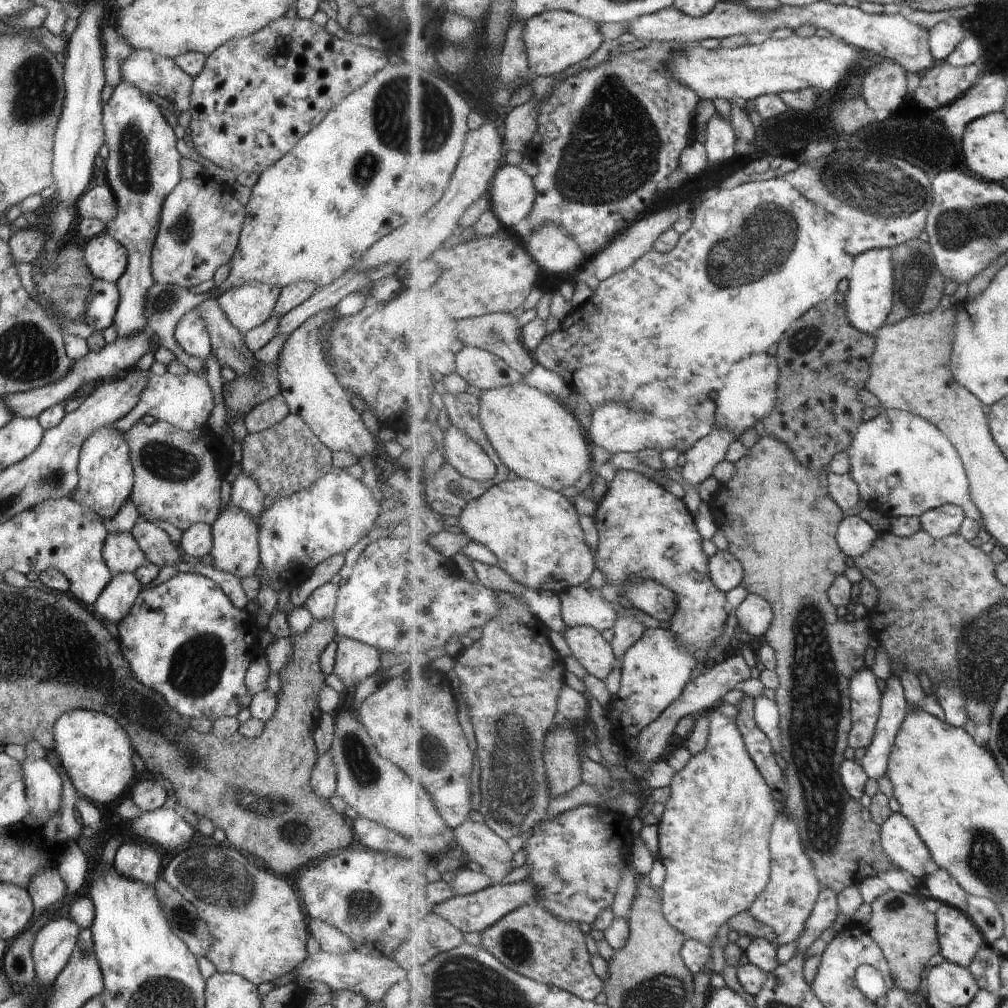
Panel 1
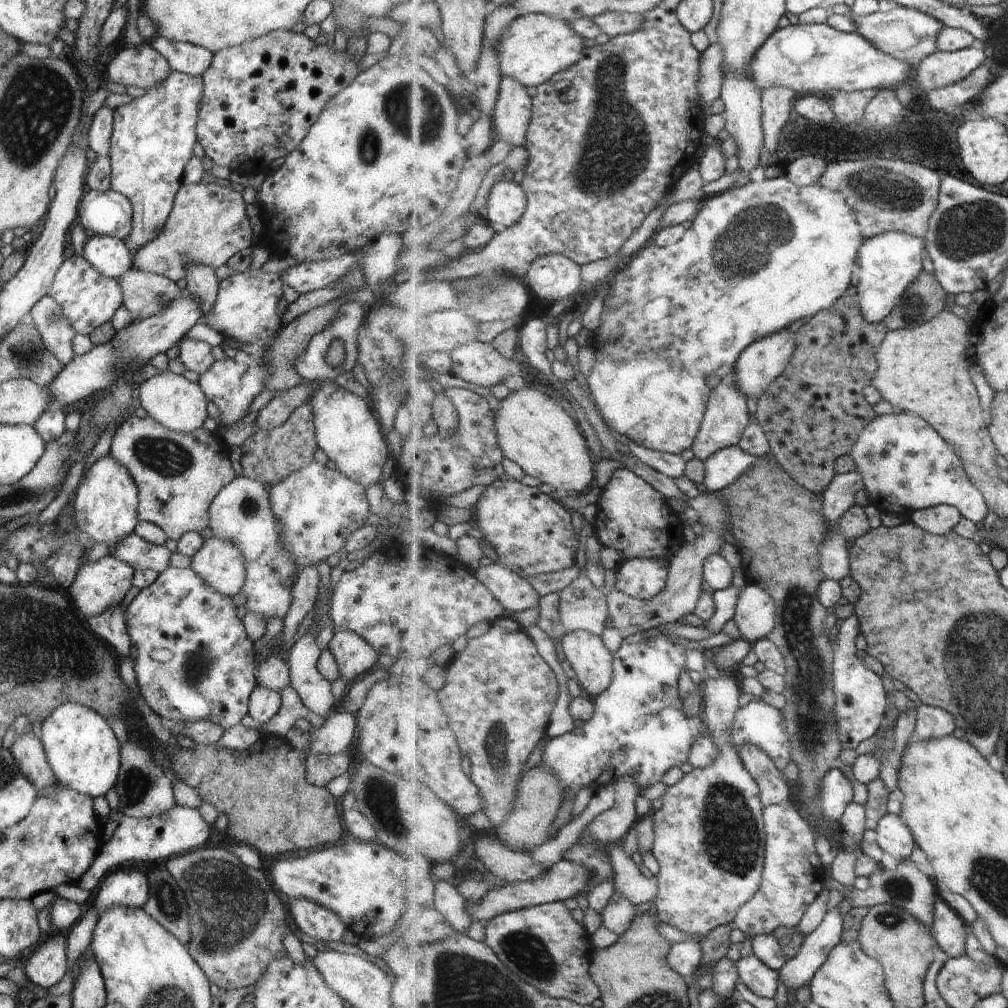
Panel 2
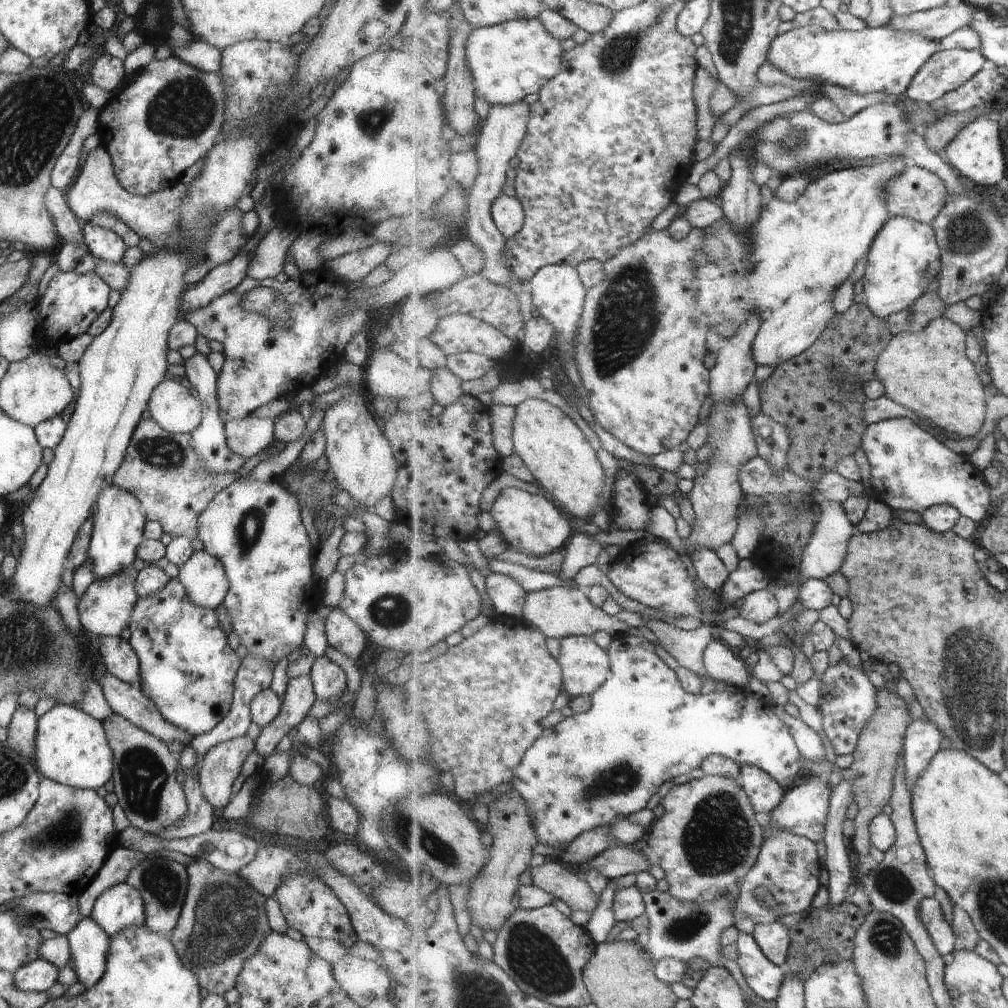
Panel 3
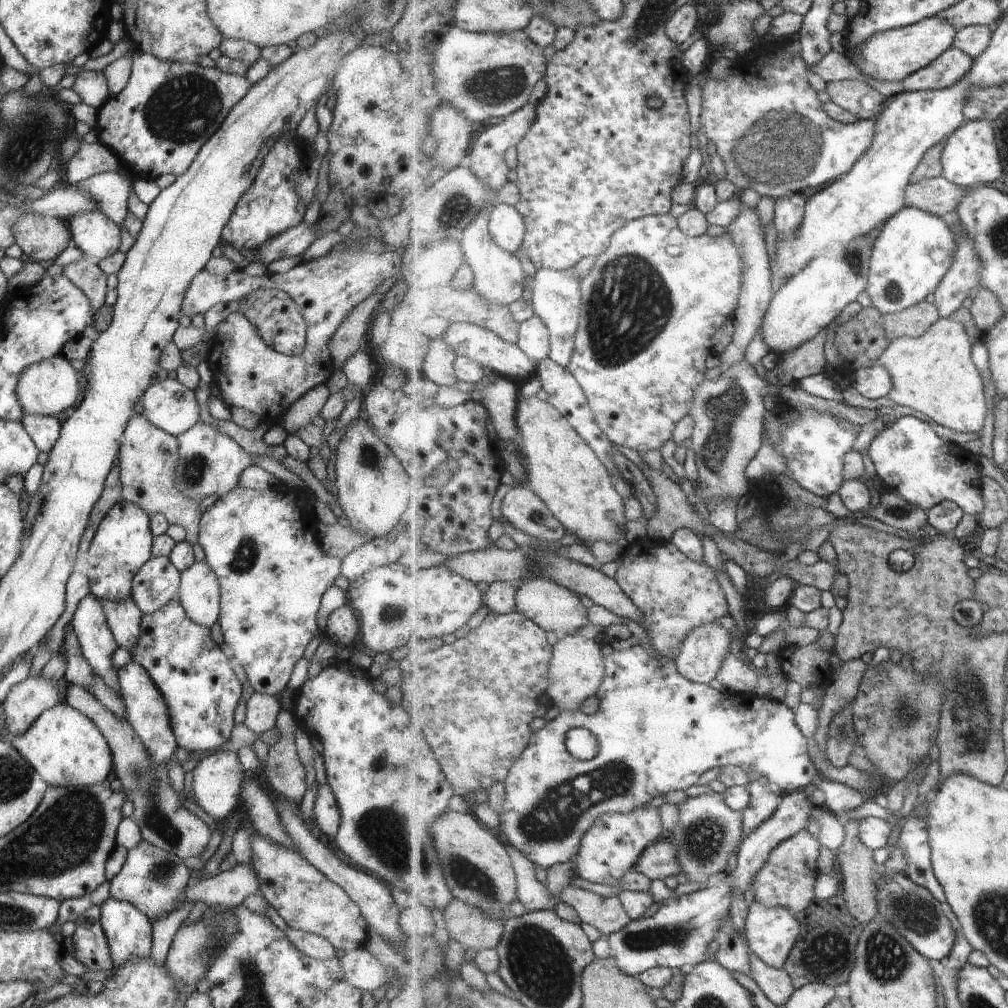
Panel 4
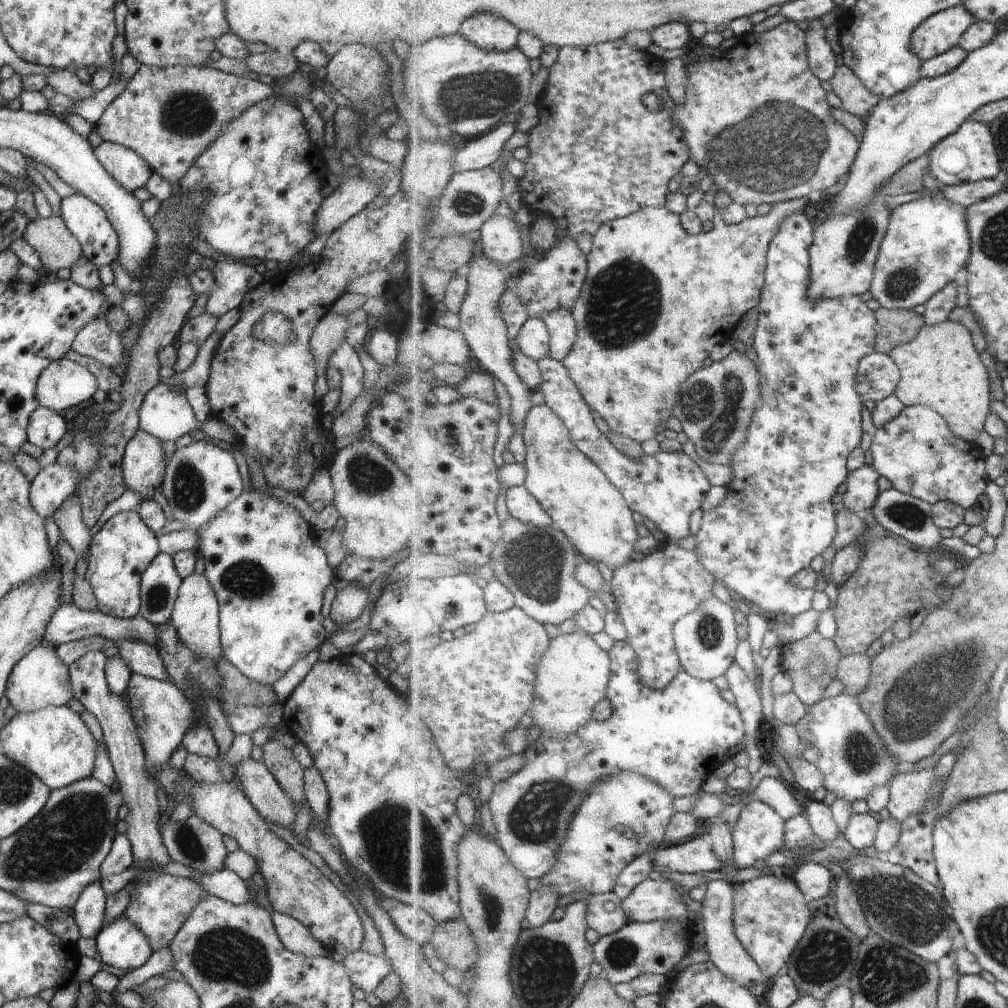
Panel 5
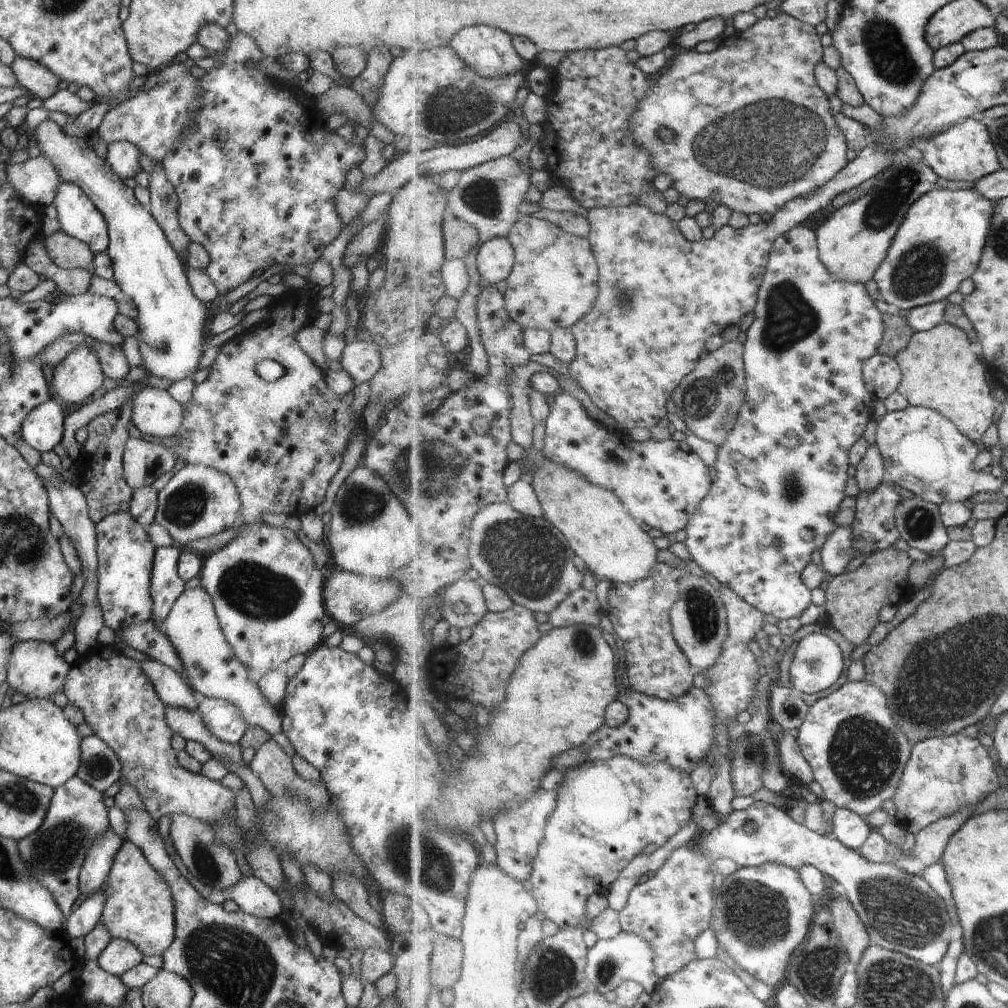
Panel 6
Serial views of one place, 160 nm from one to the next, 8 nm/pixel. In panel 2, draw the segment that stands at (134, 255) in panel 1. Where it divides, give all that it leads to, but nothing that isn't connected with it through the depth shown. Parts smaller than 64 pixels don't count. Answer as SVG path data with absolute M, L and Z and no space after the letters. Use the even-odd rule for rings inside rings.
M170 70L163 82L145 90L142 96L129 98L129 102L112 109L112 131L109 135L110 188L126 196L132 206L130 229L123 240L131 253L157 236L171 210L173 197L182 185L183 166L187 164L196 141L197 103L201 96L202 78Z

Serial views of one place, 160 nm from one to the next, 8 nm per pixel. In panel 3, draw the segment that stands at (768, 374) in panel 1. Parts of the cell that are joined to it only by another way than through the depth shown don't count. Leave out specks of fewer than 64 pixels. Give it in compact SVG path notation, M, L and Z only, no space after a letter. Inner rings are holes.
M803 291L791 297L785 306L777 309L771 318L760 326L753 345L756 363L777 368L811 348L824 333L830 320L837 314L831 300L833 300L833 293L822 291Z

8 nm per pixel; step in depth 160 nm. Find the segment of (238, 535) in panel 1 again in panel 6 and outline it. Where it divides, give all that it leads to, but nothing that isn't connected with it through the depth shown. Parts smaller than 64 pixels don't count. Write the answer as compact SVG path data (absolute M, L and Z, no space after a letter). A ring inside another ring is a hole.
M200 584L192 588L183 589L181 594L175 598L165 617L161 630L167 637L167 640L173 645L177 656L182 662L184 668L183 674L185 674L187 683L198 697L225 699L233 703L240 710L246 726L259 726L259 728L265 730L269 736L281 732L280 712L265 700L256 682L249 679L245 666L234 657L233 651L230 649L229 644L227 644L218 625L212 598L203 590Z

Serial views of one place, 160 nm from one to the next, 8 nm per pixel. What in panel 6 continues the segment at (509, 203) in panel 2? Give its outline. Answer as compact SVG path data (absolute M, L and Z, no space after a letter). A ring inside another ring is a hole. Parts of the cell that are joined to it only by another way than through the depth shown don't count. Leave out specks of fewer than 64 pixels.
M508 237L486 240L477 254L477 270L491 286L507 280L516 265L516 250Z

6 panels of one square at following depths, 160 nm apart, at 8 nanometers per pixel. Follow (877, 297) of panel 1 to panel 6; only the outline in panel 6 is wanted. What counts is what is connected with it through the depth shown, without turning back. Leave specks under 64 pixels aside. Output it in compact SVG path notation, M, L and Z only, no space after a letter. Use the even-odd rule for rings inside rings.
M973 188L951 191L935 189L924 194L911 208L893 237L888 257L881 263L874 276L881 299L901 310L911 310L940 300L946 300L961 288L961 282L972 278L979 266L988 232L992 228L992 218L997 203L983 198Z

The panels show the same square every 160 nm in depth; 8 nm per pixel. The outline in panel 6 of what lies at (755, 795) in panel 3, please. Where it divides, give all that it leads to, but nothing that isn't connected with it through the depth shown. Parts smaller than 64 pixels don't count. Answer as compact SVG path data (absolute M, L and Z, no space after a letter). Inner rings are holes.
M754 801L746 809L733 811L727 821L721 823L710 833L702 835L696 841L696 848L712 862L719 858L729 858L737 865L739 864L741 869L763 866L768 863L777 863L797 870L805 865L819 868L821 872L831 876L845 887L846 896L865 923L873 945L884 946L886 949L909 955L911 958L933 966L939 965L952 945L949 934L951 934L954 918L949 910L950 904L932 888L930 882L922 876L902 869L895 862L871 862L859 851L850 849L834 836L821 836L820 833L812 831L806 825L799 824L783 809L768 802Z

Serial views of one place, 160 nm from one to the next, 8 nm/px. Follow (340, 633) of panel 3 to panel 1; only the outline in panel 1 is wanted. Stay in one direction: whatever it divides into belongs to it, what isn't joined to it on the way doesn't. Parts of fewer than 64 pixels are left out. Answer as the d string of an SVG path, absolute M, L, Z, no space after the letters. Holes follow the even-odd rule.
M343 638L337 645L331 674L338 678L347 698L356 684L380 668L378 650L353 639Z

